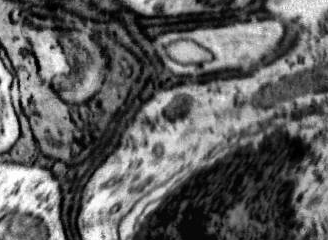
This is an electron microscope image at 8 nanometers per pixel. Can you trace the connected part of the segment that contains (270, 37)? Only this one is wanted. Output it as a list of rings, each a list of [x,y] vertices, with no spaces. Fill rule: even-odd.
[[[253,18],[253,20],[247,20],[247,22],[231,22],[231,24],[223,24],[223,26],[207,26],[207,28],[193,28],[193,30],[171,30],[167,34],[159,34],[151,40],[151,46],[155,50],[155,54],[159,56],[161,64],[171,70],[175,76],[191,76],[191,78],[197,78],[197,76],[205,76],[205,74],[213,74],[213,72],[221,72],[221,70],[241,70],[241,72],[249,72],[255,64],[259,64],[265,56],[269,56],[277,44],[281,42],[283,38],[283,24],[275,18]],[[173,40],[193,40],[195,44],[207,48],[211,54],[213,54],[213,60],[211,62],[203,62],[203,64],[177,64],[173,62],[163,46],[173,42]]]

